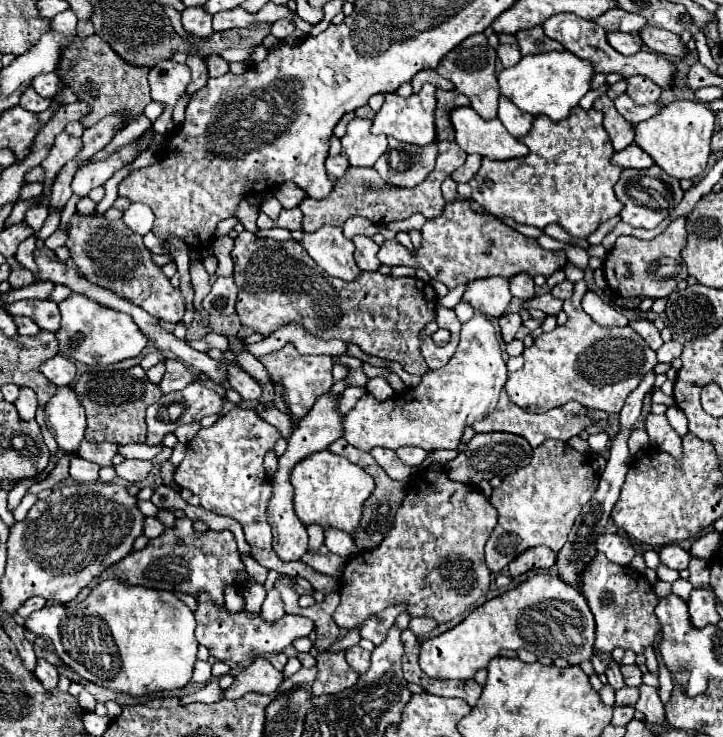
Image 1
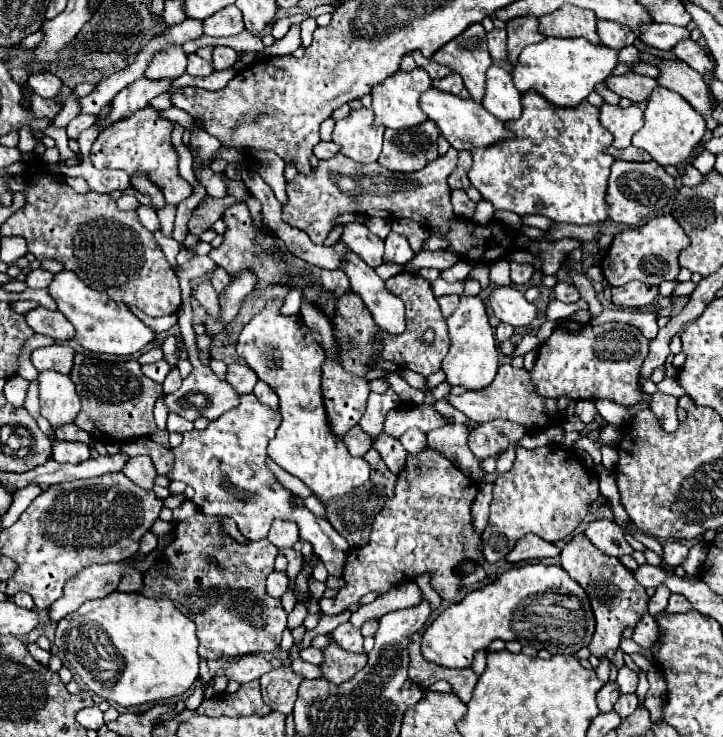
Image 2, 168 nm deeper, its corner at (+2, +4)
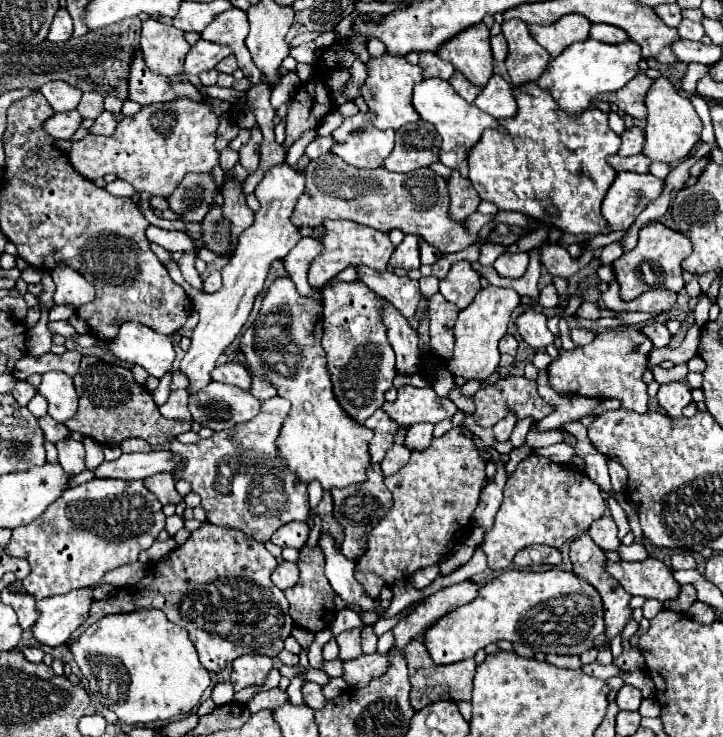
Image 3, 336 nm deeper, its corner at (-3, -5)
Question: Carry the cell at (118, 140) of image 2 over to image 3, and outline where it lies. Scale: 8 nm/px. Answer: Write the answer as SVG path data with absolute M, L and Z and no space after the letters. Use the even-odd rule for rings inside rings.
M175 99L169 103L155 103L143 107L131 117L123 117L113 135L87 135L75 141L69 159L75 171L85 179L97 179L107 173L129 181L135 191L167 197L187 173L213 173L219 165L215 151L215 133L219 119L203 103L189 99Z

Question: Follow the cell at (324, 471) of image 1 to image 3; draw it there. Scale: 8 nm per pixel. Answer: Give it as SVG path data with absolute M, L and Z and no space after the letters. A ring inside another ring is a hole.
M287 277L275 279L275 283L267 289L259 317L241 337L241 351L247 359L247 367L265 369L265 379L277 389L279 397L291 401L289 417L285 419L281 435L277 439L277 453L281 461L293 475L297 475L299 481L307 485L311 481L319 481L325 491L331 491L335 487L343 489L347 485L363 483L367 479L367 469L371 467L369 441L373 439L373 431L367 429L365 425L347 419L347 413L333 397L333 387L327 373L327 359L321 347L321 335L323 335L321 317L323 317L321 301L301 297L291 279Z

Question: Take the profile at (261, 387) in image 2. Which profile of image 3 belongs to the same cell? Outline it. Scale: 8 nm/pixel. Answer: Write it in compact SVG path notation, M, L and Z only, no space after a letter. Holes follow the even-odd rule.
M253 377L253 387L251 387L251 393L257 397L257 399L269 399L269 397L275 397L277 391L275 387L267 381L267 379L261 379L261 377Z

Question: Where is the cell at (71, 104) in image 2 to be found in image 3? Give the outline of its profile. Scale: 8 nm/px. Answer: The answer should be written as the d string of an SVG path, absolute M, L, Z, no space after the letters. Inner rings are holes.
M83 93L77 111L83 115L83 119L95 119L103 111L103 95L97 93Z

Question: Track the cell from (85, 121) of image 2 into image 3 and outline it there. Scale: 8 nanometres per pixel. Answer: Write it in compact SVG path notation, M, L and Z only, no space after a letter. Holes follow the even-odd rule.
M103 111L95 119L95 123L89 127L89 133L93 133L93 135L111 135L115 131L115 127L117 127L117 121L113 119L113 115L109 111Z

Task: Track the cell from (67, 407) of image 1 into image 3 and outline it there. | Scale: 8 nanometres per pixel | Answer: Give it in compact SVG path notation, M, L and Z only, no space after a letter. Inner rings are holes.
M49 371L43 375L43 381L39 385L39 393L49 401L49 415L65 423L65 419L71 419L77 411L77 393L73 387L73 379L59 371Z

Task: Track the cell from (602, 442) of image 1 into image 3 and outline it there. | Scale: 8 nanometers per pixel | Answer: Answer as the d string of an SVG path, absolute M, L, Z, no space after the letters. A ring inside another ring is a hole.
M557 443L546 448L536 448L530 452L531 455L543 455L555 463L569 463L575 455L575 449L569 443Z

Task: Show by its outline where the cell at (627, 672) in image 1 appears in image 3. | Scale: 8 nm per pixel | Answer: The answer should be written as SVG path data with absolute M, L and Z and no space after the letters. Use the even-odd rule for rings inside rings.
M625 683L625 685L619 689L619 693L617 693L617 705L619 705L621 709L625 709L625 711L637 711L639 705L641 705L641 701L643 701L641 691L639 691L637 687L633 687L633 685L627 685L627 683Z

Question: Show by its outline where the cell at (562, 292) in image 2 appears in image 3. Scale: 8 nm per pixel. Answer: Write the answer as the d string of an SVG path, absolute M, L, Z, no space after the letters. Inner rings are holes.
M585 301L585 303L579 305L579 309L577 309L575 315L583 317L583 319L599 319L599 305Z

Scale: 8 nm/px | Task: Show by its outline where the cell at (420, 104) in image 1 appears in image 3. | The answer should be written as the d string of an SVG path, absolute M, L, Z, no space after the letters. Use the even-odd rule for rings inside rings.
M381 55L379 59L371 59L367 63L369 77L365 85L361 87L361 95L369 105L369 111L375 113L373 125L379 129L401 129L407 123L419 123L421 117L415 111L411 99L413 99L413 87L423 81L423 71L417 65L409 65L403 57L393 55Z

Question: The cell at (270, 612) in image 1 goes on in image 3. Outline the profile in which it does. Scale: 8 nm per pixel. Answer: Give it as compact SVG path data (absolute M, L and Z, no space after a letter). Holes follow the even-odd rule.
M287 561L281 563L281 565L275 569L275 573L271 575L271 581L273 581L281 591L287 591L287 589L295 587L297 579L299 579L299 569L297 569L297 565L295 565L295 563L287 563Z

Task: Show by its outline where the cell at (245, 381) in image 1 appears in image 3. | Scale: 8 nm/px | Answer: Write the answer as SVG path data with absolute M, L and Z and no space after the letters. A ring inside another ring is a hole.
M229 361L221 367L215 367L211 371L211 377L213 381L221 381L221 383L227 383L227 385L233 385L233 387L239 387L243 391L249 391L251 389L251 371L247 367L243 367L241 363L235 363L235 361Z

